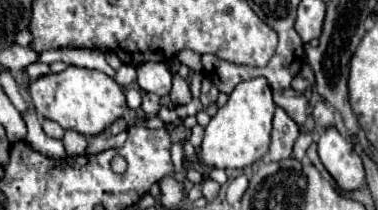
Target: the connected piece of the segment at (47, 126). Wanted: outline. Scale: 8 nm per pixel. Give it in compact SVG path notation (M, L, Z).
M43 119L43 131L45 131L45 135L47 137L55 137L55 139L63 139L63 129L55 123L55 121L51 121L51 119Z

